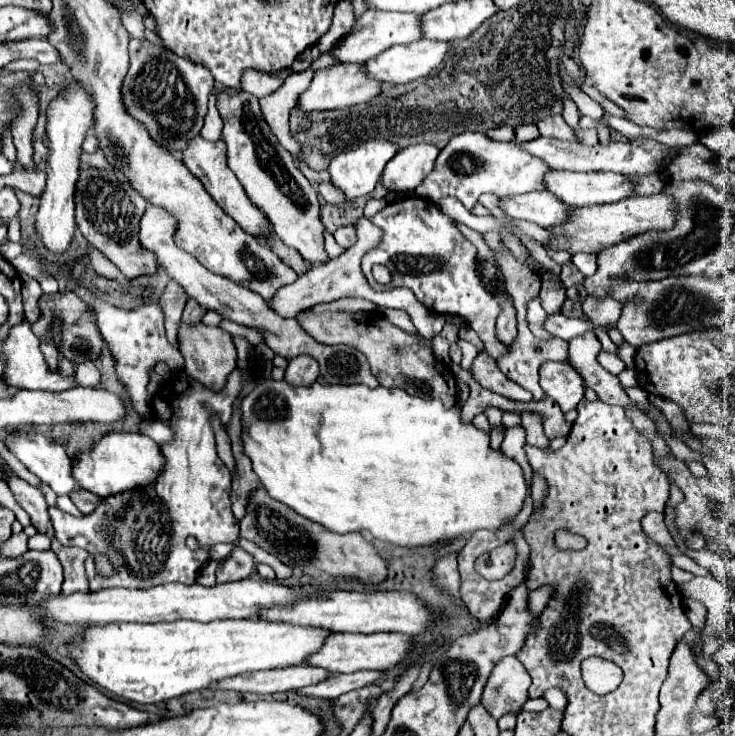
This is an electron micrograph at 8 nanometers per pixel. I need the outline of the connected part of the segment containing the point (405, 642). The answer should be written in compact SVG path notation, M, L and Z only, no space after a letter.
M329 633L323 641L323 647L317 653L305 657L305 663L311 667L321 667L329 673L355 673L361 669L393 669L409 651L411 637L403 637L403 633Z

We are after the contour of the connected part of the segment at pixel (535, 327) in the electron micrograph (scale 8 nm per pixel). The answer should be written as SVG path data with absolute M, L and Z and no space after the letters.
M535 297L527 303L527 321L529 321L529 327L531 331L535 333L535 337L541 337L541 339L551 339L551 335L547 331L543 331L543 321L545 321L547 313L545 309L541 307L541 299Z

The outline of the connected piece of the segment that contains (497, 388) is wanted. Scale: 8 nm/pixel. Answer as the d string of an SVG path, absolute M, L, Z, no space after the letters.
M485 351L477 355L471 373L473 373L473 379L481 387L485 387L485 389L489 389L489 391L493 391L497 395L503 395L507 399L513 399L513 401L519 402L530 402L533 399L529 391L523 389L521 385L517 385L515 381L507 379L501 373L501 369L497 367L495 359L489 357Z

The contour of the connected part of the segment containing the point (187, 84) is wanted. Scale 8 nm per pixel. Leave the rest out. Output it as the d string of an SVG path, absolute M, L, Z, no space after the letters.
M143 39L129 41L129 57L131 67L123 81L123 99L129 113L147 125L155 141L167 145L175 155L179 155L179 149L183 149L191 137L197 137L203 127L209 93L213 89L211 71L201 63Z

